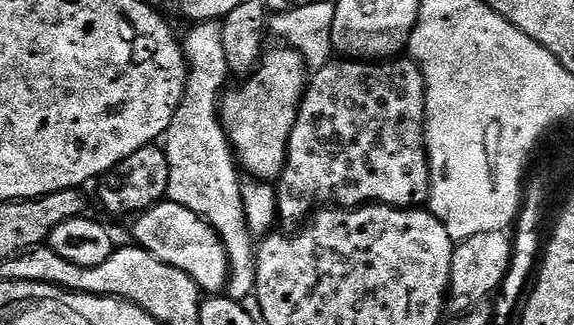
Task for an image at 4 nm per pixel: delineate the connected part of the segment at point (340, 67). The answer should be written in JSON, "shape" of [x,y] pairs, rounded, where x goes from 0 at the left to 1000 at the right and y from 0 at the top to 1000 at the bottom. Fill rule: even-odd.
{"shape":[[[700,172],[692,185],[662,191],[627,191],[622,185],[577,185],[566,203],[545,218],[533,268],[524,326],[519,329],[519,366],[509,394],[509,418],[498,477],[498,505],[491,514],[491,545],[483,551],[481,594],[484,603],[486,662],[514,658],[526,671],[545,662],[563,640],[615,640],[639,628],[688,634],[699,646],[735,640],[749,618],[753,557],[749,560],[749,486],[742,477],[746,403],[742,397],[742,249],[726,191]]]}

